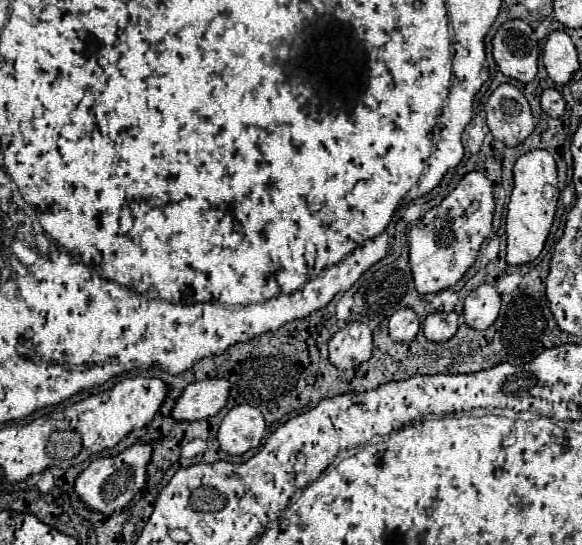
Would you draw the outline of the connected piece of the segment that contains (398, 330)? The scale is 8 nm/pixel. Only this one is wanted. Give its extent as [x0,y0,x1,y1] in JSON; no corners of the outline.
[389,309,419,343]

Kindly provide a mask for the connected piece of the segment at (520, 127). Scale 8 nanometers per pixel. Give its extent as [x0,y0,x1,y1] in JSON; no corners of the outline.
[485,85,535,147]

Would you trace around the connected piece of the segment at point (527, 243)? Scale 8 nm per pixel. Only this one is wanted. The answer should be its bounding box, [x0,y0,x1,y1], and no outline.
[505,149,559,265]

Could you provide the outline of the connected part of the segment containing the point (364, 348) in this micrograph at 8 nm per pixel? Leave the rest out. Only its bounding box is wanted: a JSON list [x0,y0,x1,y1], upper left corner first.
[329,323,373,371]

